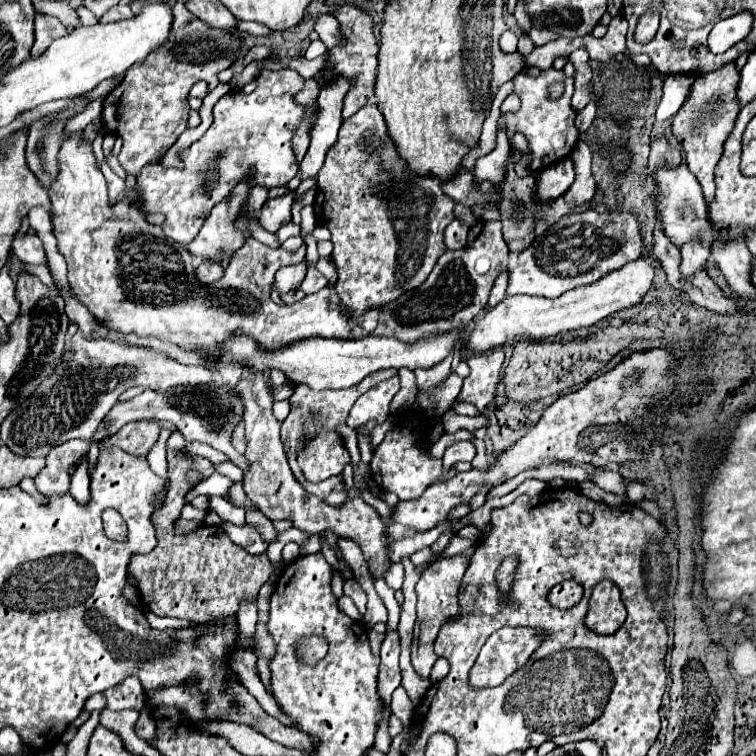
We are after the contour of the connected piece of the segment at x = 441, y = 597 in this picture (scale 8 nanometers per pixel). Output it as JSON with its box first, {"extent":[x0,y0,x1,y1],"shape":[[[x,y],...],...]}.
{"extent":[412,557,468,677],"shape":[[[450,557],[440,559],[432,563],[420,577],[416,585],[418,593],[418,617],[414,625],[414,643],[412,643],[412,667],[420,677],[430,677],[430,669],[438,655],[434,653],[434,639],[438,635],[438,629],[442,627],[452,616],[458,616],[460,607],[456,599],[456,591],[460,589],[460,581],[464,577],[464,571],[468,567],[468,557]]]}

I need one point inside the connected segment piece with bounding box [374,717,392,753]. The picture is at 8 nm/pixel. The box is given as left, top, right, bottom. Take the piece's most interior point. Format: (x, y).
(383, 740)

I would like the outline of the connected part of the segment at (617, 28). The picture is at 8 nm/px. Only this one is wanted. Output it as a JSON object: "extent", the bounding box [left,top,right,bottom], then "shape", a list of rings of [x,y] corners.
{"extent":[580,15,628,63],"shape":[[[616,15],[612,17],[612,25],[608,25],[608,33],[602,39],[586,35],[580,39],[580,45],[586,45],[590,59],[600,63],[610,63],[614,61],[616,53],[626,51],[626,31],[628,31],[628,21],[622,15]]]}

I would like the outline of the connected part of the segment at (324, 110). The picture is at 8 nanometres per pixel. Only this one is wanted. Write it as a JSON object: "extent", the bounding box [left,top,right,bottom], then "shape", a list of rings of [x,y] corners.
{"extent":[300,75,354,181],"shape":[[[338,75],[326,87],[320,89],[318,121],[316,121],[314,131],[312,131],[310,147],[308,147],[308,151],[300,163],[300,179],[302,181],[308,177],[314,177],[318,173],[318,169],[322,167],[326,149],[330,149],[330,145],[336,141],[338,129],[342,123],[344,97],[352,85],[354,85],[354,79]]]}

